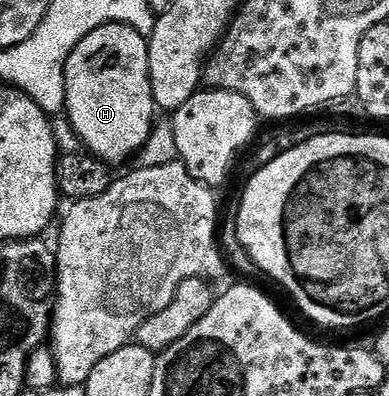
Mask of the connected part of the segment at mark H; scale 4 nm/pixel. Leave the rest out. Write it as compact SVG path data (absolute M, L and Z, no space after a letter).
M127 23L98 27L66 62L66 110L70 127L85 150L103 163L117 165L130 159L150 139L156 108L150 84L150 44Z

